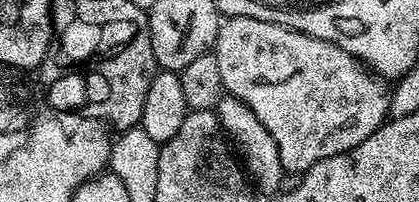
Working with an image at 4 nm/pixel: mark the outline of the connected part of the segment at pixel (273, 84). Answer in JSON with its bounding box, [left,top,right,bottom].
[214,16,389,173]

